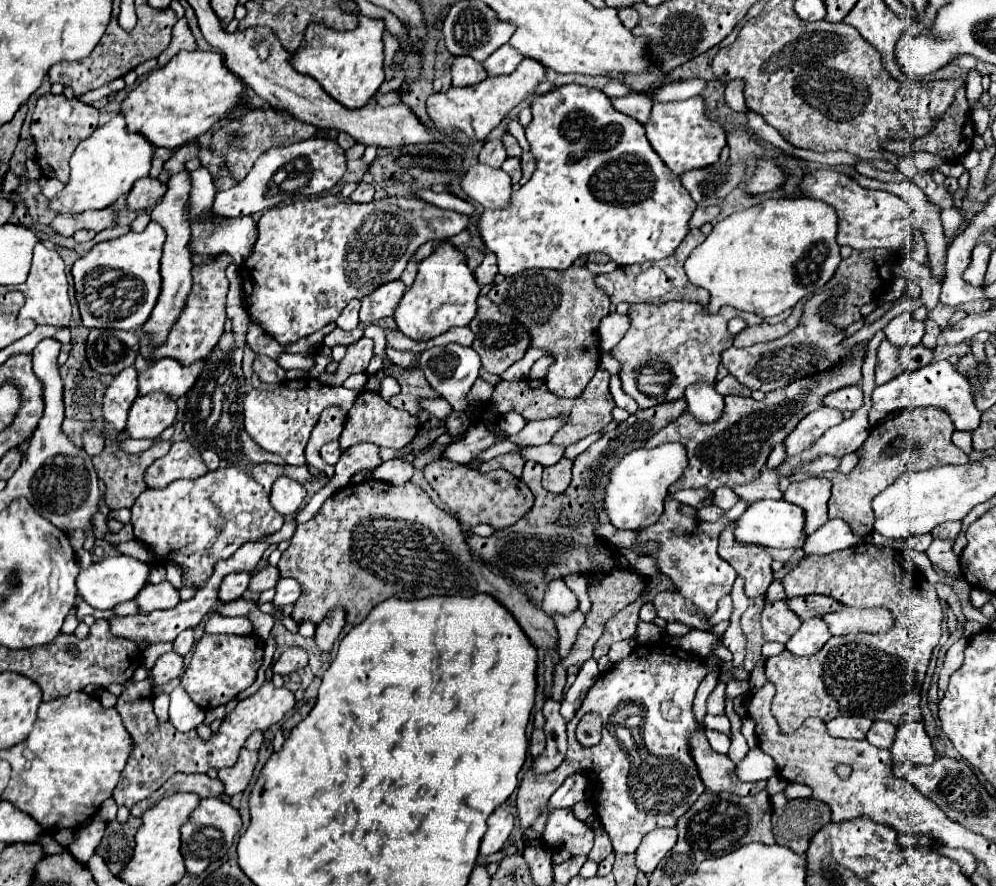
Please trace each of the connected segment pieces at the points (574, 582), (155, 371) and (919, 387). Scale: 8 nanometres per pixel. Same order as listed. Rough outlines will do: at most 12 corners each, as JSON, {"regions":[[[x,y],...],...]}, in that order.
{"regions":[[[574,573],[564,578],[576,594],[579,610],[586,615],[591,603],[588,578]],[[140,352],[140,395],[186,395],[204,361],[182,365],[168,357],[150,365]],[[948,361],[904,371],[872,391],[882,413],[946,409],[956,431],[980,411],[970,383]]]}

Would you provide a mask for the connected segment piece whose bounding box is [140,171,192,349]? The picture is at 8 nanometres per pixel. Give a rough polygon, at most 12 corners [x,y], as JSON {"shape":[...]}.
{"shape":[[190,173],[152,209],[166,231],[162,291],[140,329],[160,347],[192,289]]}

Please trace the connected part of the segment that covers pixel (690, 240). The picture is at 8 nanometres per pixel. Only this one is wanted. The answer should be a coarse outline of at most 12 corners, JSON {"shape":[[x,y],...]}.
{"shape":[[690,229],[676,253],[618,267],[596,285],[618,303],[708,303],[684,261],[706,235]]}

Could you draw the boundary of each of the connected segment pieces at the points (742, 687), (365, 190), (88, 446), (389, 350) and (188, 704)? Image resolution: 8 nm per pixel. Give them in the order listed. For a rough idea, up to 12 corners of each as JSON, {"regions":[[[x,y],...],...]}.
{"regions":[[[748,681],[727,683],[725,697],[733,700],[749,691]],[[358,183],[350,195],[354,203],[368,203],[374,199],[374,187]],[[84,435],[84,451],[98,455],[104,447],[100,435]],[[386,345],[388,355],[396,365],[408,367],[416,361],[410,351],[396,351]],[[180,685],[170,693],[168,715],[178,731],[196,729],[204,711]]]}

